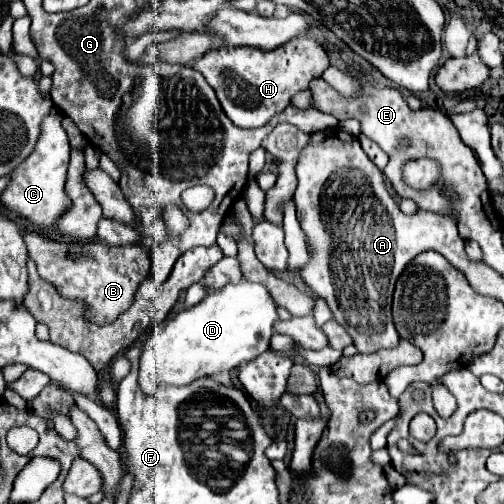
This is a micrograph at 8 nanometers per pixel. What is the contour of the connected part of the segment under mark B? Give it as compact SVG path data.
M30 230L24 232L24 242L28 246L28 256L38 266L40 278L58 288L60 296L80 300L84 304L86 320L100 326L112 324L134 304L136 290L152 266L150 248L144 248L142 244L128 244L120 248L108 248L108 244L100 244L100 240L98 244L72 244L50 240L48 236Z

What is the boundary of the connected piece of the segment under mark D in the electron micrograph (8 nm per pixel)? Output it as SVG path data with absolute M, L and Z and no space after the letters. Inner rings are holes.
M240 280L238 284L226 284L222 290L208 294L196 306L182 310L174 320L154 328L152 336L144 342L140 356L140 374L138 382L146 394L154 394L160 382L184 386L196 378L212 376L222 370L234 370L240 364L246 364L270 348L270 338L274 334L274 324L278 320L278 304L272 300L268 290L262 284Z

